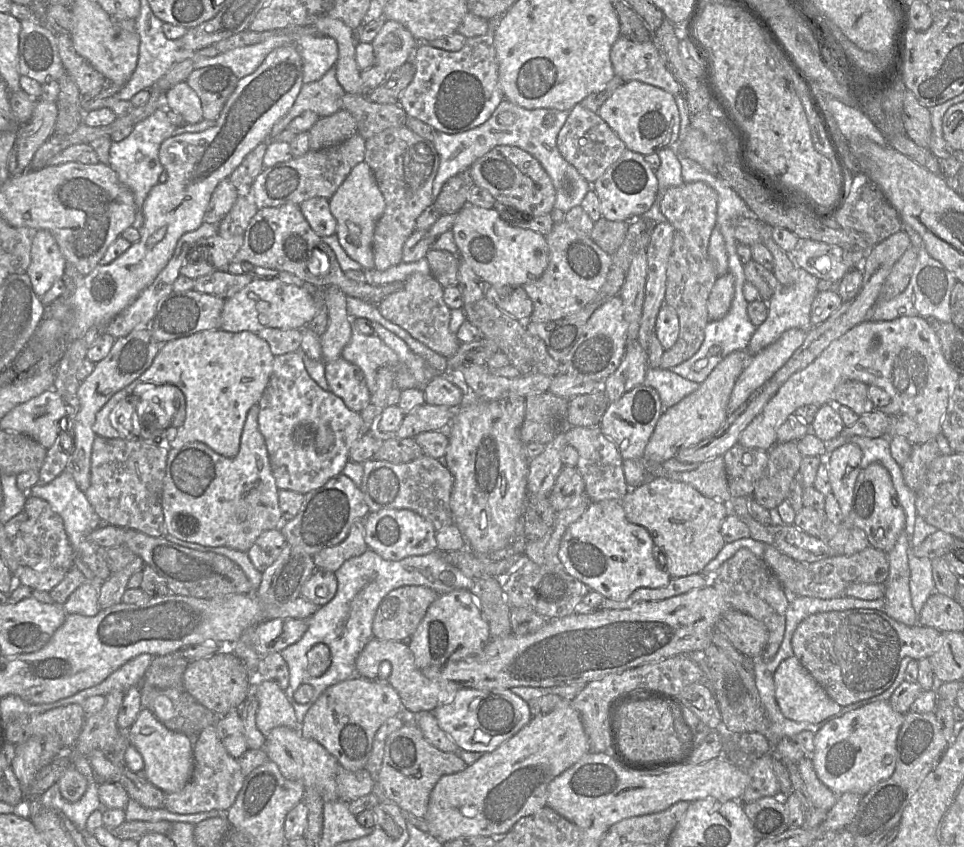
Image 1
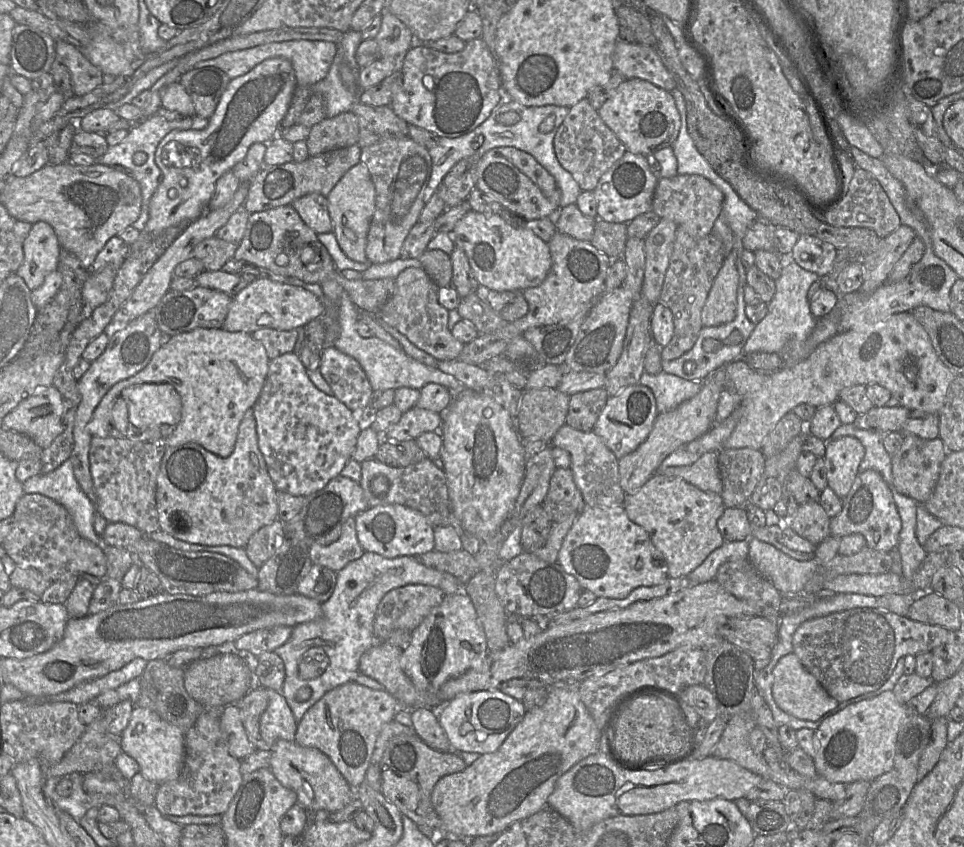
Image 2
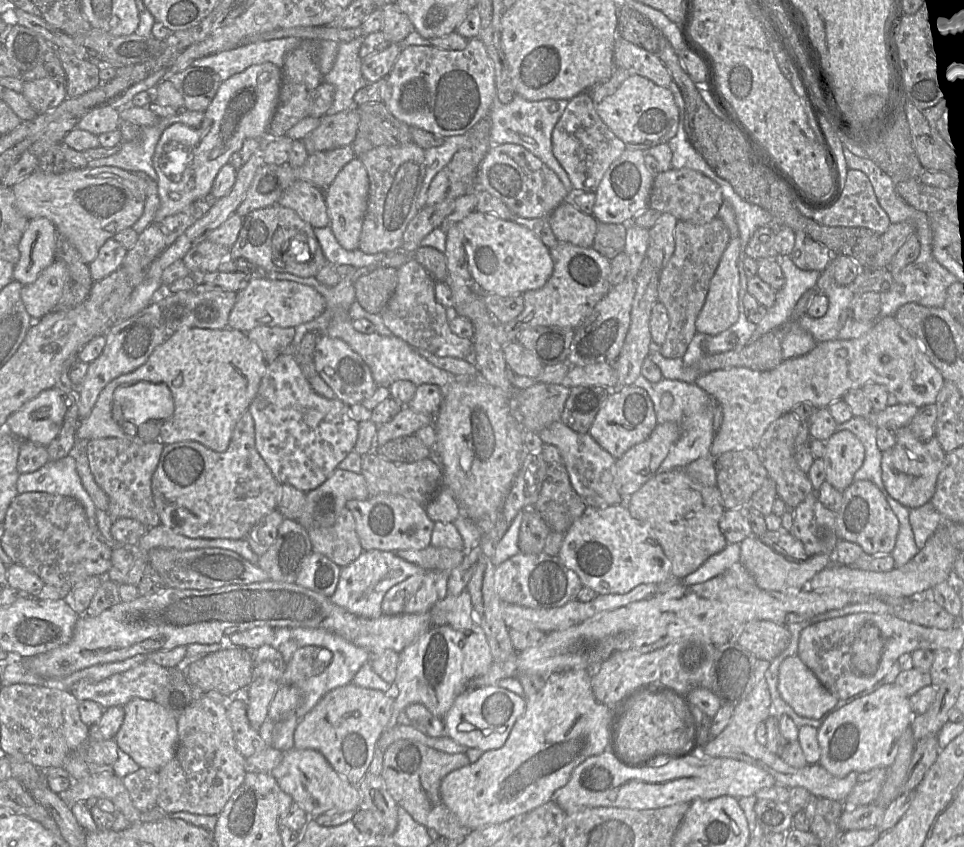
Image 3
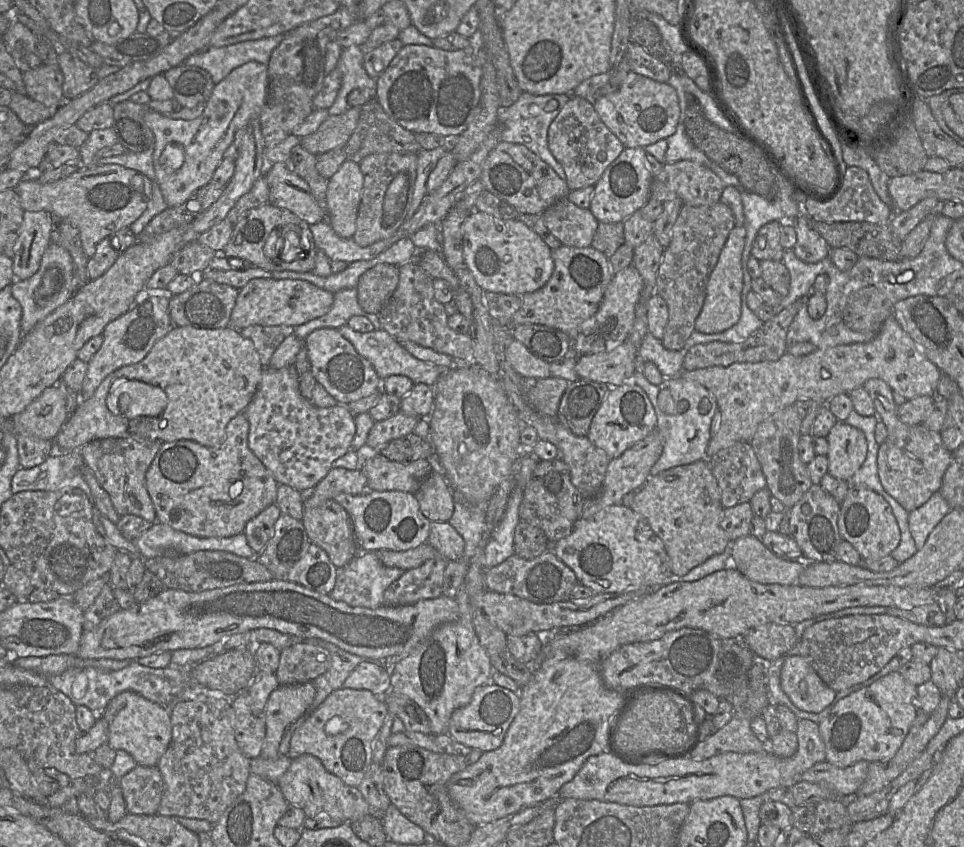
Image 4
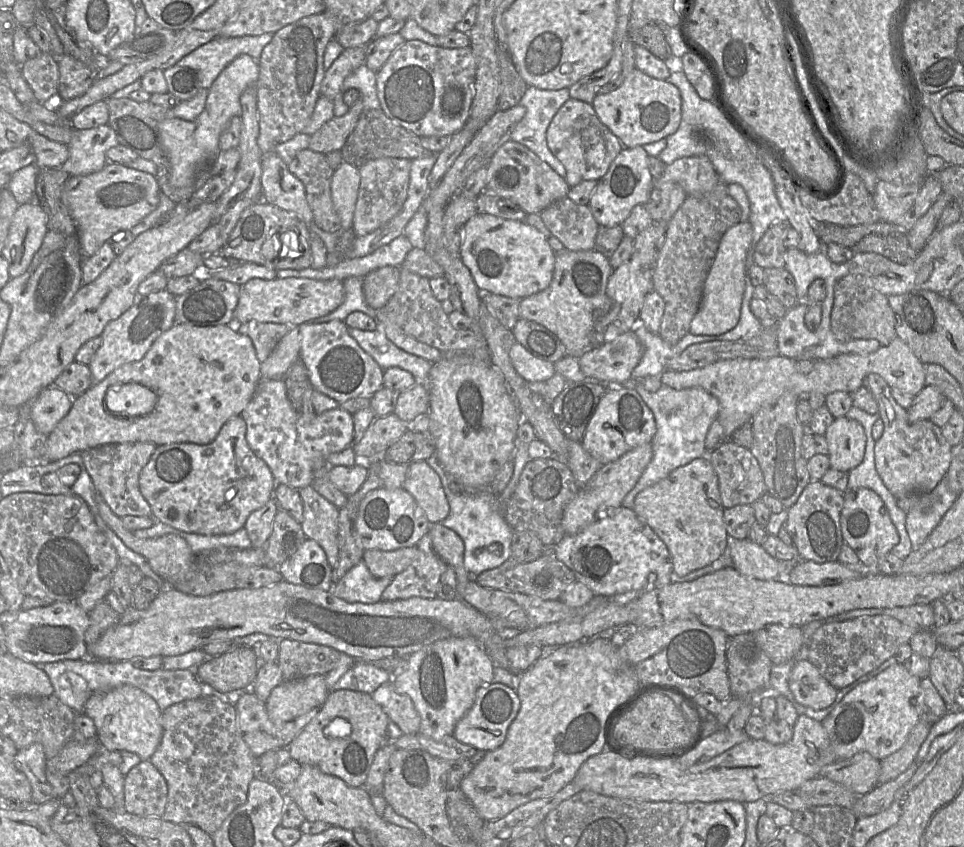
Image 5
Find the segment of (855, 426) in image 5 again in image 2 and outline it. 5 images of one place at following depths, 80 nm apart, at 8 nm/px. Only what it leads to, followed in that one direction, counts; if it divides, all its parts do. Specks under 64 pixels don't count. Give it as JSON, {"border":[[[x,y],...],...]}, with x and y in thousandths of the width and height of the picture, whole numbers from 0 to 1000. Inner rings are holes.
{"border":[[[883,515],[857,522],[855,545],[859,574],[874,589],[882,581],[891,560],[897,529],[889,517]]]}

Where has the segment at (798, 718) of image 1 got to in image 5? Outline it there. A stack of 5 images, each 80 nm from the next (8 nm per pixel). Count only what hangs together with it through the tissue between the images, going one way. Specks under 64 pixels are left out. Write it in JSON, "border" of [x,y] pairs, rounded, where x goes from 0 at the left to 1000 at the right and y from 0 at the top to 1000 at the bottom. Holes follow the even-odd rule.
{"border":[[[838,779],[826,783],[820,795],[817,806],[825,826],[845,838],[860,835],[870,816]]]}

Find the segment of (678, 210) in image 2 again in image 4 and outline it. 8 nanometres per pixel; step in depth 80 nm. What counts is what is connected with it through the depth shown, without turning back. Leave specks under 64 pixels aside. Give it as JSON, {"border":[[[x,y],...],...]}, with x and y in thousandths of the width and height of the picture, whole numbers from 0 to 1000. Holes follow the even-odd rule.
{"border":[[[706,189],[698,194],[688,194],[686,202],[676,211],[673,235],[689,240],[701,233],[709,237],[710,242],[729,243],[739,242],[747,237],[752,218],[750,214],[735,198],[717,189]]]}

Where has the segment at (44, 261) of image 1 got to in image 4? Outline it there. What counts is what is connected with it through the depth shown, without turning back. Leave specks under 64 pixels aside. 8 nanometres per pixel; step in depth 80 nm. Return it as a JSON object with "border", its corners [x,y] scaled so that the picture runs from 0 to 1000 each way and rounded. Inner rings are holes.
{"border":[[[25,249],[20,279],[13,292],[13,325],[27,331],[40,318],[44,302],[53,288],[54,255],[48,249]]]}

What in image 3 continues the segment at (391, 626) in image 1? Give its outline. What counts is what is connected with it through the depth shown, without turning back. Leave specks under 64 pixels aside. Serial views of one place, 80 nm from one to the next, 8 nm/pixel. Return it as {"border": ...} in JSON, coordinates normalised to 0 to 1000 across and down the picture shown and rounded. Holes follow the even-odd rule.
{"border":[[[441,673],[408,692],[398,704],[398,726],[436,725],[446,721],[465,702],[466,675]]]}

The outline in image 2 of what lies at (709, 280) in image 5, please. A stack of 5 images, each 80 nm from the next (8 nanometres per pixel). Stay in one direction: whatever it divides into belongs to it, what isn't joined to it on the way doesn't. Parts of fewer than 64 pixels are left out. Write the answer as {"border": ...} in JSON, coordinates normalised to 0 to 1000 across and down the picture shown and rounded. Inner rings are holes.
{"border":[[[759,294],[751,306],[728,365],[729,386],[744,386],[762,377],[767,335],[763,308],[765,302]]]}

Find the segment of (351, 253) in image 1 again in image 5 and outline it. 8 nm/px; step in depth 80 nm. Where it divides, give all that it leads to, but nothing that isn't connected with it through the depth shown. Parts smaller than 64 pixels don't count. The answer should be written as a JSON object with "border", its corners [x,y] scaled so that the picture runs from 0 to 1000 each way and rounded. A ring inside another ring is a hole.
{"border":[[[355,191],[344,208],[343,233],[356,272],[366,270],[372,220],[372,198]]]}

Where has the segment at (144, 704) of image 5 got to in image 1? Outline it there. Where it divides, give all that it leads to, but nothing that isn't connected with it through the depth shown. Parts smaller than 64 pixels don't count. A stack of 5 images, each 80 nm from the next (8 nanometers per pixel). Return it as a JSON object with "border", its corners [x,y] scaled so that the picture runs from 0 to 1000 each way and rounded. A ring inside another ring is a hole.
{"border":[[[147,836],[132,871],[149,898],[149,919],[170,936],[185,935],[196,923],[201,906],[200,884],[205,868],[192,868],[172,860],[154,837]]]}

